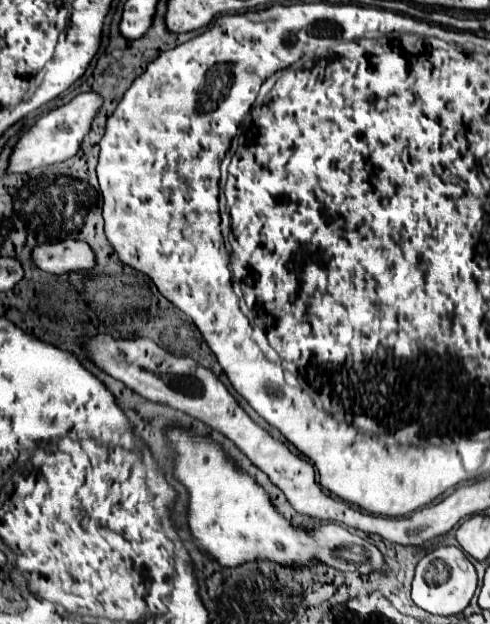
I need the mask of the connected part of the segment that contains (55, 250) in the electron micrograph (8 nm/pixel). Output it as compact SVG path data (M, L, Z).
M61 240L55 244L41 244L33 248L35 264L51 274L65 274L83 270L89 272L97 266L97 258L89 244L81 240Z

